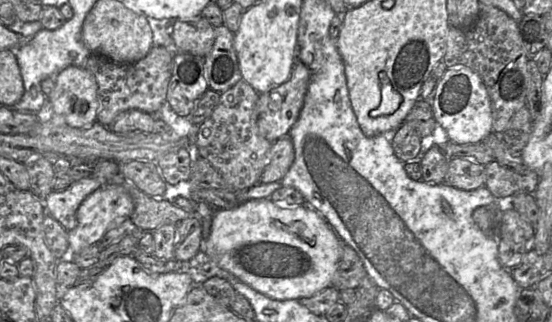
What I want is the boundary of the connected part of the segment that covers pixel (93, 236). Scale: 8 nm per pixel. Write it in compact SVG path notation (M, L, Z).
M107 183L91 193L79 206L76 226L68 231L69 250L76 254L92 244L99 243L112 227L130 221L134 203L127 188L123 185Z

